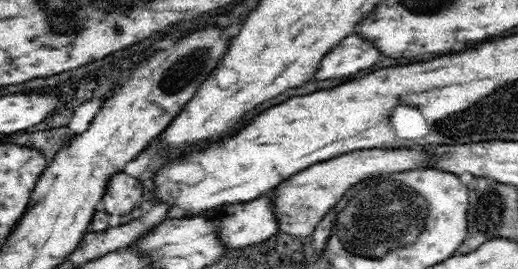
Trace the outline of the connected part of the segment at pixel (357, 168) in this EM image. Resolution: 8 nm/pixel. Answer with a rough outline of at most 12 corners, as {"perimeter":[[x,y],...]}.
{"perimeter":[[355,150],[275,188],[280,233],[310,238],[363,178],[431,168],[423,150]]}

